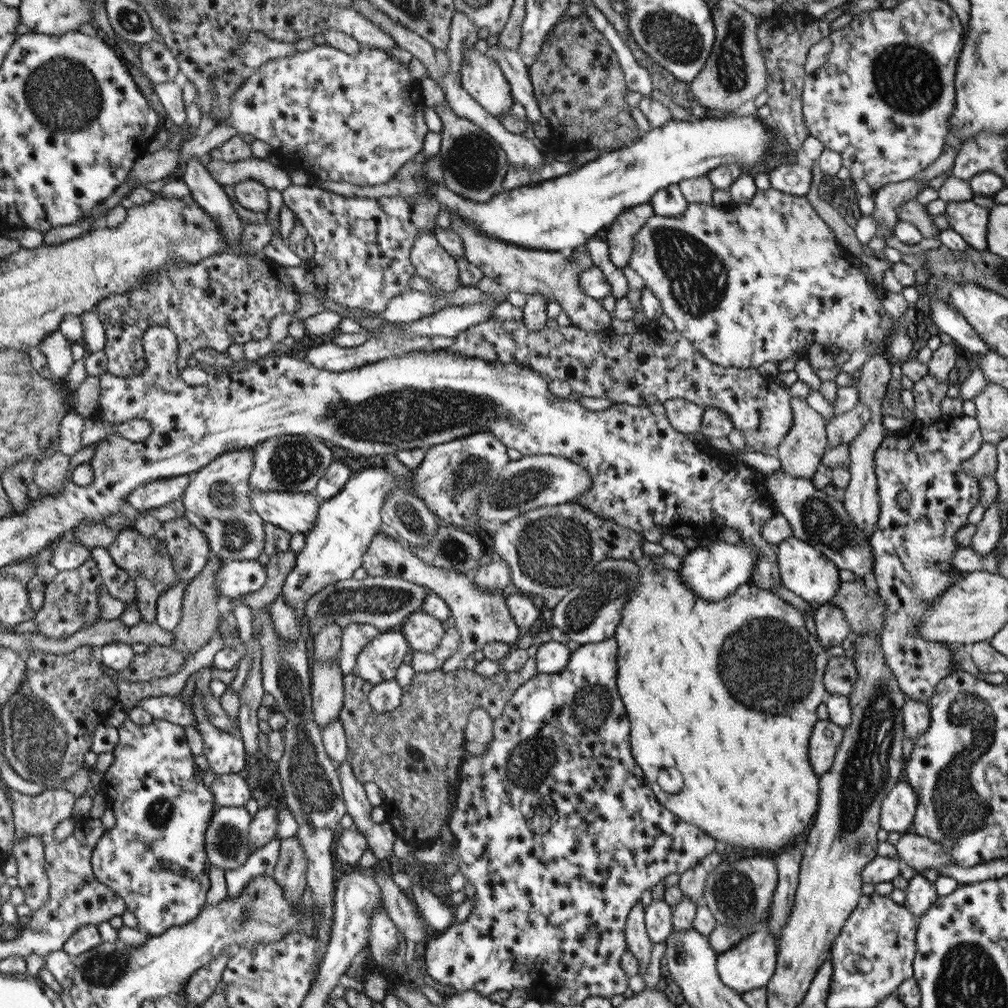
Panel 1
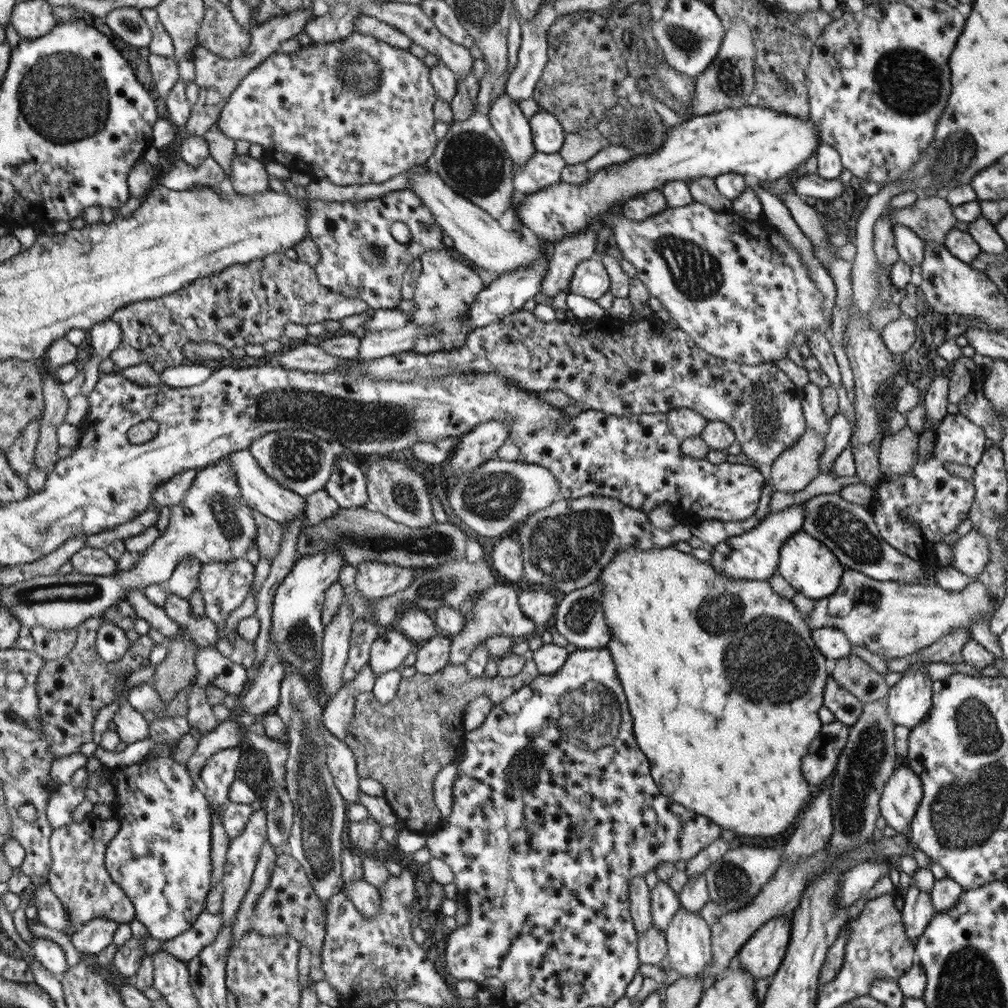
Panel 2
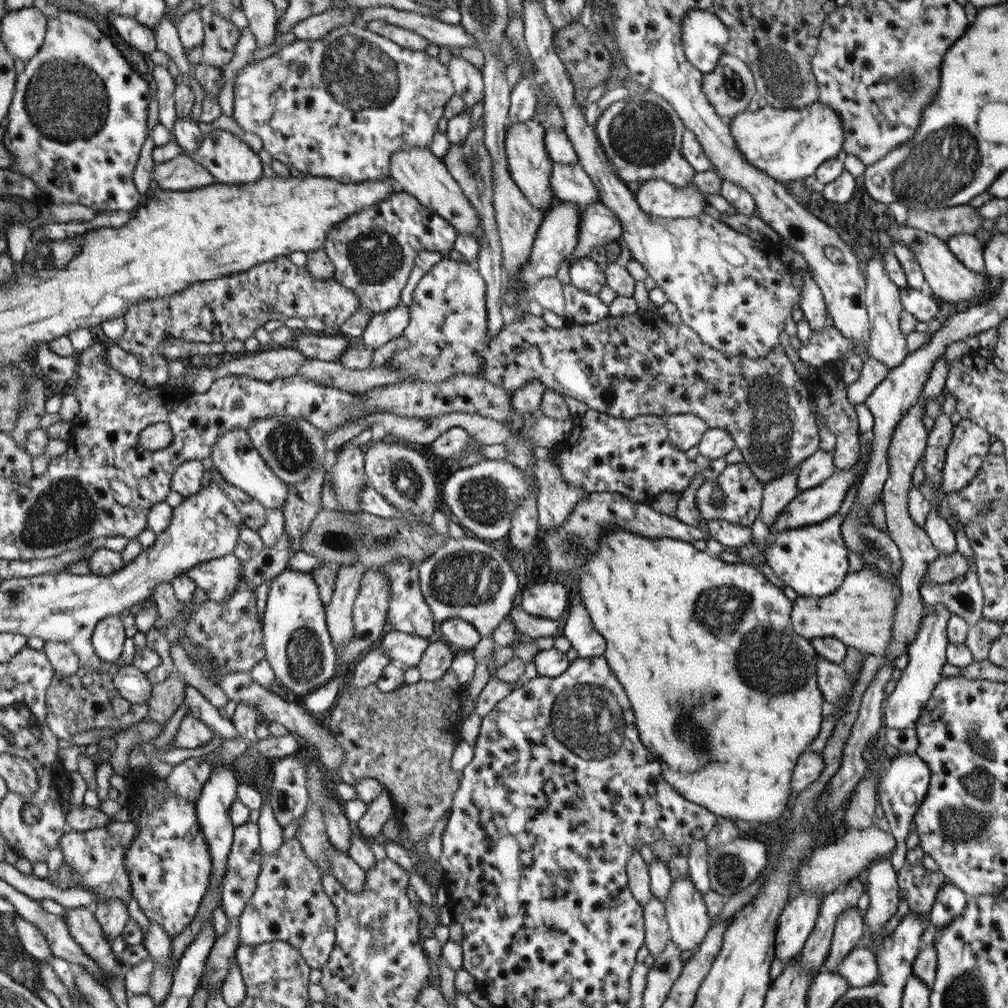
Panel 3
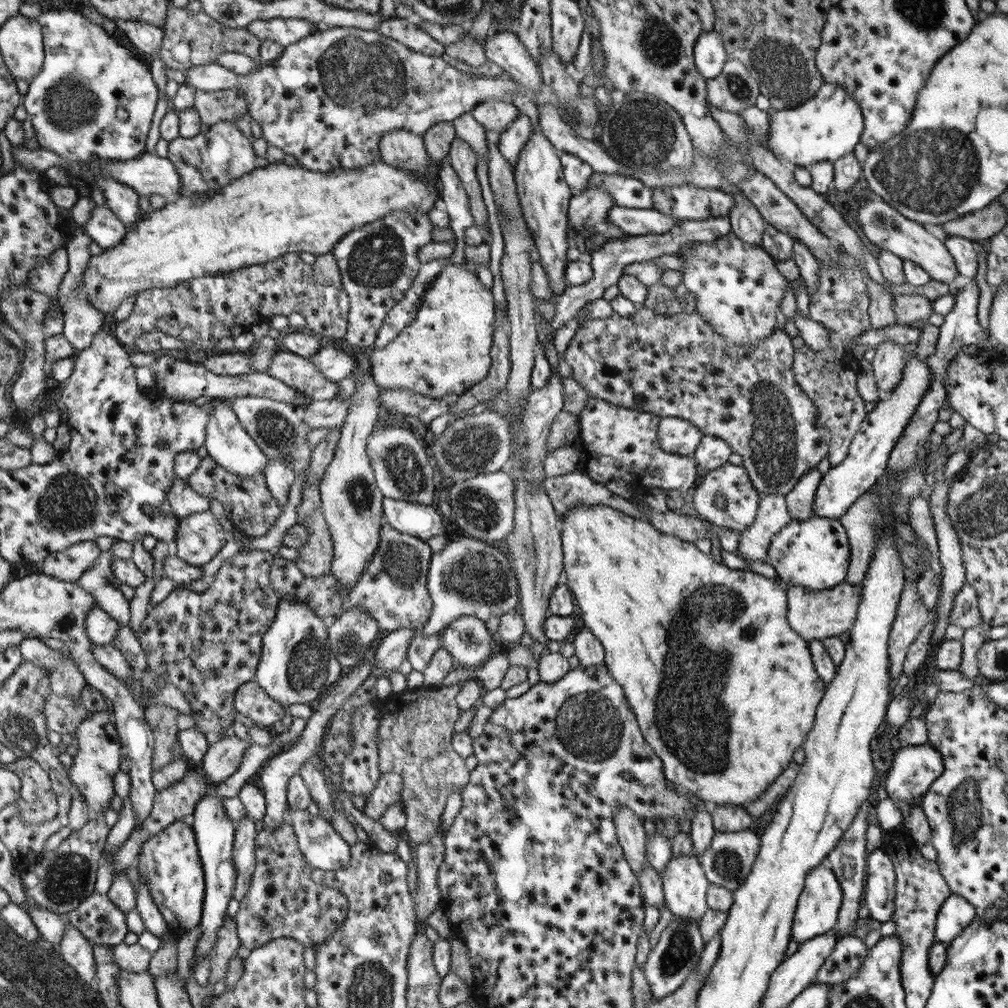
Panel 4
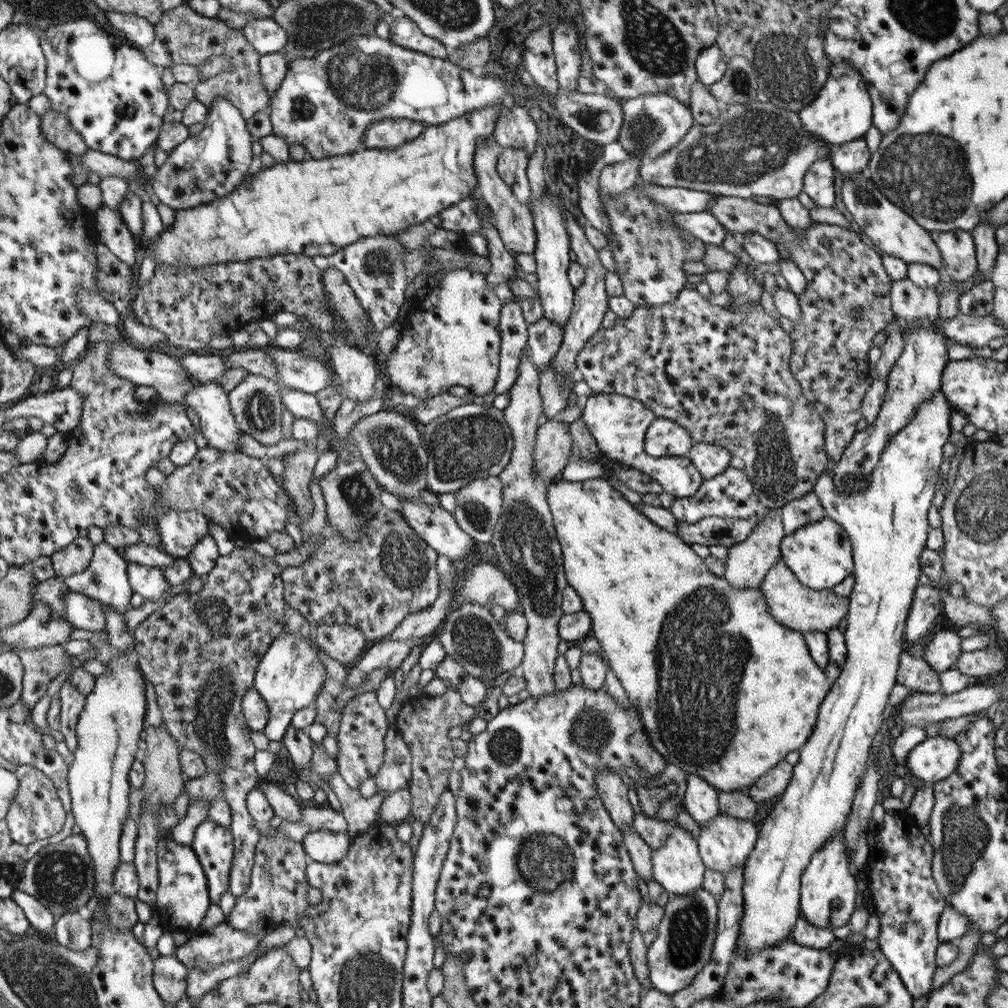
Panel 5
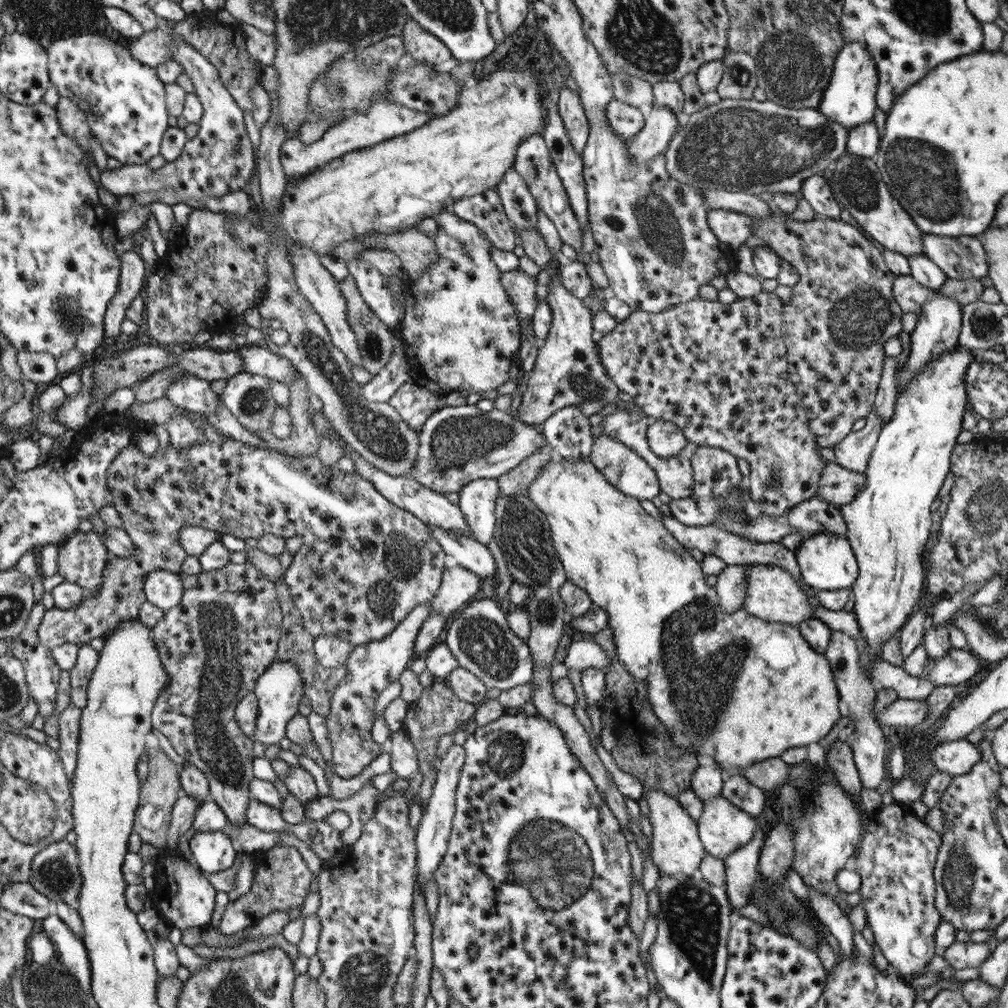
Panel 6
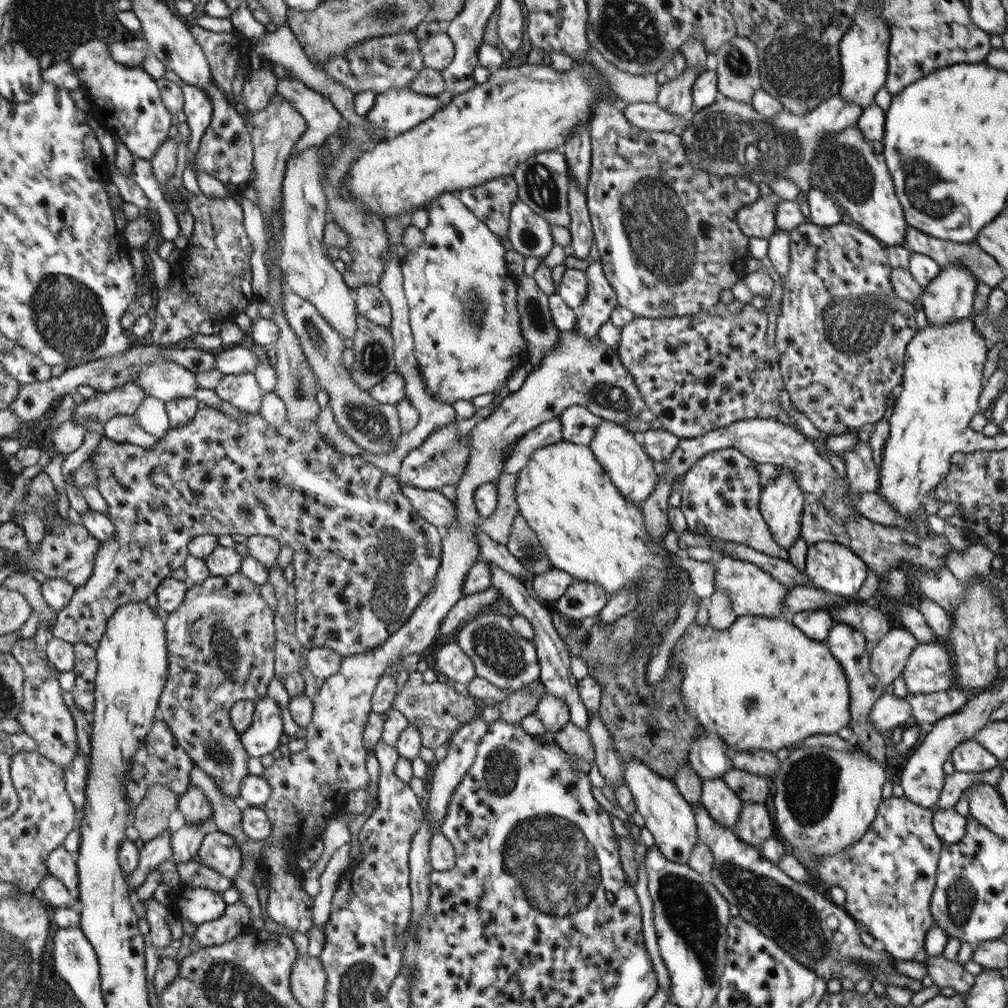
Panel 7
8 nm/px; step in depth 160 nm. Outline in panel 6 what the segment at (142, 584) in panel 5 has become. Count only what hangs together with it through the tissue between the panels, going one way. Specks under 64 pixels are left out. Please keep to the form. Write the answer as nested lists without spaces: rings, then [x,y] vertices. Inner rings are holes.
[[[153,570],[144,579],[143,591],[148,602],[163,611],[174,608],[180,602],[183,590],[180,574],[169,570]]]

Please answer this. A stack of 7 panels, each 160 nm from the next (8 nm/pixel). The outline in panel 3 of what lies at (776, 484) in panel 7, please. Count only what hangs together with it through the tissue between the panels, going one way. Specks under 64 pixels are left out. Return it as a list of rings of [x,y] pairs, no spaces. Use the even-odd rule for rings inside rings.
[[[529,311],[519,321],[513,321],[511,324],[505,324],[492,338],[487,342],[486,350],[483,354],[484,362],[481,366],[479,376],[489,380],[496,386],[501,386],[509,390],[512,394],[523,386],[527,386],[533,380],[539,380],[549,391],[571,396],[576,400],[585,402],[590,409],[597,410],[604,414],[609,414],[616,418],[634,418],[646,414],[667,415],[692,413],[698,415],[710,429],[724,429],[735,442],[735,448],[739,448],[744,457],[744,464],[749,466],[754,476],[766,484],[769,480],[774,480],[778,476],[786,475],[798,463],[806,458],[810,458],[814,453],[819,452],[820,430],[818,428],[814,410],[810,402],[810,394],[807,391],[806,382],[798,376],[793,362],[788,358],[787,352],[779,344],[770,351],[764,358],[752,359],[742,356],[728,356],[718,350],[709,347],[689,326],[684,323],[678,326],[664,321],[663,316],[658,312],[636,312],[626,317],[612,317],[610,314],[595,323],[569,323],[563,329],[550,327],[542,317],[530,314]]]

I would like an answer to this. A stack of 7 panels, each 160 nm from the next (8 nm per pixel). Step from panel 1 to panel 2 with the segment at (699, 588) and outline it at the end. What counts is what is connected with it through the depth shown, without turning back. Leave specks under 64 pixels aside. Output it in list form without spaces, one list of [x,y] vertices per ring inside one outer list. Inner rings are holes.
[[[803,502],[764,517],[758,526],[748,532],[729,538],[714,545],[709,563],[727,578],[743,578],[744,580],[766,581],[777,571],[779,548],[786,539],[801,530],[803,523]]]

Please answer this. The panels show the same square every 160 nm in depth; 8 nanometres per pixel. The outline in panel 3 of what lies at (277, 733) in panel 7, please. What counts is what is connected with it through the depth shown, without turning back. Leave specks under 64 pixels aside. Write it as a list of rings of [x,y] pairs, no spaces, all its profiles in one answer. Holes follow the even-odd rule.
[[[286,568],[270,580],[262,621],[264,660],[269,663],[279,684],[304,697],[336,676],[339,660],[327,628],[326,607],[319,597],[319,586],[312,573]]]

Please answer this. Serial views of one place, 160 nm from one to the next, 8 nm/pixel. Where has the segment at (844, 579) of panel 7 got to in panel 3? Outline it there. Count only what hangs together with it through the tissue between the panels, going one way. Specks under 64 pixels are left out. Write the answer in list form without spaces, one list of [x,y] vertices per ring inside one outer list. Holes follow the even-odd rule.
[[[838,513],[816,524],[770,532],[769,526],[758,516],[751,531],[755,545],[763,550],[768,566],[785,586],[790,586],[798,595],[824,597],[832,594],[849,573],[848,548],[841,535],[842,521],[842,514]]]

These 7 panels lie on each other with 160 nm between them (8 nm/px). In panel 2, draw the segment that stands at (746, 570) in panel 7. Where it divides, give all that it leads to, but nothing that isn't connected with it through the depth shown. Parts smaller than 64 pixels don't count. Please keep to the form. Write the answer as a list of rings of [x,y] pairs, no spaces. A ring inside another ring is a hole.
[[[848,570],[842,575],[838,590],[816,600],[814,610],[804,615],[804,620],[810,631],[833,626],[846,634],[852,646],[864,647],[884,658],[902,658],[930,646],[951,630],[963,628],[970,632],[973,622],[981,618],[989,622],[998,605],[978,578],[972,578],[962,590],[953,591],[935,583],[924,586],[878,581]]]

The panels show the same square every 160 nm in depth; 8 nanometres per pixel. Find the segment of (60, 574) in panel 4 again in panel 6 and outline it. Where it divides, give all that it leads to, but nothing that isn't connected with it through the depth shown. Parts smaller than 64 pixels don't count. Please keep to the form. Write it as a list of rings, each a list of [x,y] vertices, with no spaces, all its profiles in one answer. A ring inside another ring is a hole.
[[[75,532],[59,546],[58,573],[84,590],[100,590],[107,548],[94,532]]]

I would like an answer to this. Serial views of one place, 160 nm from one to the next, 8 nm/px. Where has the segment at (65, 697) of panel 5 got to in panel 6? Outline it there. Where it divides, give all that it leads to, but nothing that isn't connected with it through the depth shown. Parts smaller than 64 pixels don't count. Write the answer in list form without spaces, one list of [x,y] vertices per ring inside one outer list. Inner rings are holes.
[[[72,703],[58,718],[59,735],[57,738],[60,741],[60,749],[57,750],[57,753],[60,755],[63,770],[70,784],[74,780],[77,765],[80,720],[81,710]]]

